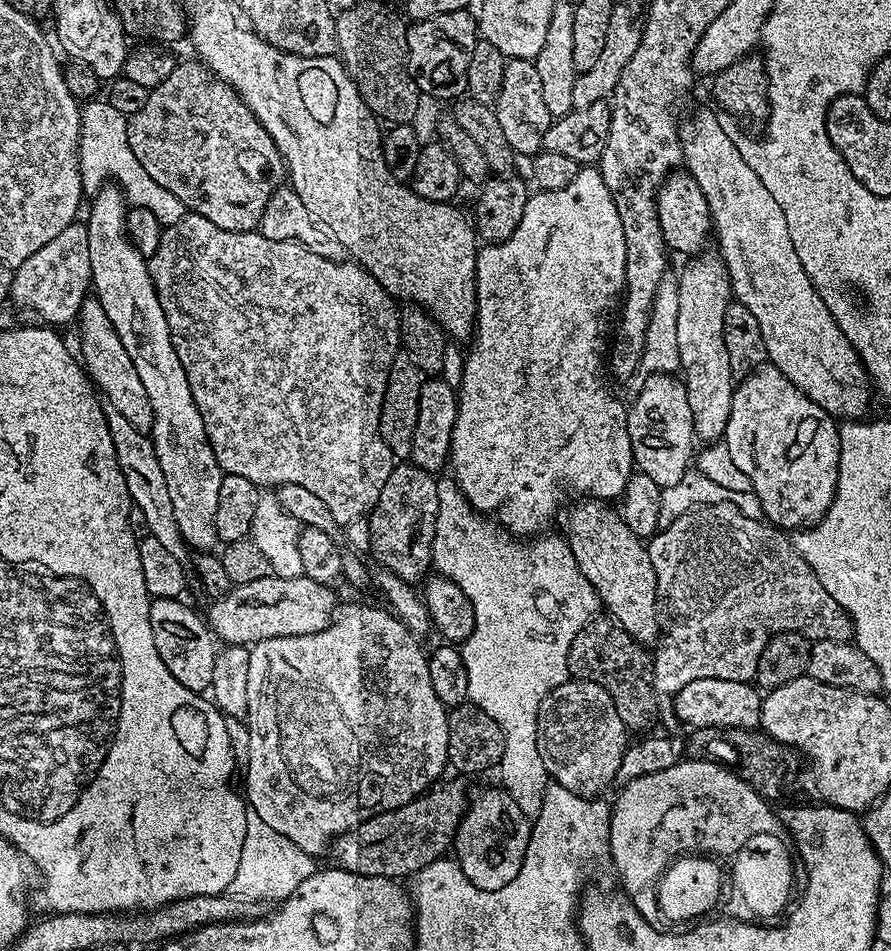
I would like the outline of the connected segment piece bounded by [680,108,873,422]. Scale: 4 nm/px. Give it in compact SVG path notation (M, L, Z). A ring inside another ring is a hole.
M700 108L689 118L688 125L683 125L680 143L684 145L682 162L686 171L694 178L694 182L698 182L698 186L702 186L702 194L706 194L706 206L710 206L712 215L714 240L720 243L718 255L728 265L735 303L746 306L746 310L750 310L750 314L754 314L758 321L762 339L766 341L767 363L786 374L786 378L790 378L790 382L794 382L794 386L798 386L806 398L818 402L818 406L822 406L822 410L826 410L829 416L844 422L867 417L868 403L872 400L873 392L868 370L830 314L826 302L822 302L814 282L810 282L806 270L802 270L798 250L794 250L790 230L786 227L782 206L774 202L770 190L766 190L764 180L758 178L756 168L751 168L743 161L743 155L738 152L730 134L723 129L721 117L715 116L710 109Z

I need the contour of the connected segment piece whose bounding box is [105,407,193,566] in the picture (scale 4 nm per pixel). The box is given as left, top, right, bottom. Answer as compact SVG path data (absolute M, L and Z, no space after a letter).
M107 407L105 416L111 442L114 443L115 457L118 458L119 468L126 480L127 492L131 496L133 507L142 511L145 516L146 523L150 526L150 536L158 538L158 542L162 542L162 547L172 557L178 558L178 562L182 562L186 566L191 565L193 553L185 544L182 534L178 530L178 522L174 522L173 502L170 499L165 474L162 473L162 466L159 465L151 437L147 433L135 429L118 410Z

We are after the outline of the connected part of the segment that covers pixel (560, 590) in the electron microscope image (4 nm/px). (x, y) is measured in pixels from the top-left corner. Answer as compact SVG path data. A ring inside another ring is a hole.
M441 479L438 483L438 514L436 515L436 533L434 534L434 546L432 547L432 563L435 571L444 576L445 579L453 580L462 590L462 594L466 594L466 598L470 598L470 602L474 606L476 625L470 634L470 638L462 641L462 647L460 648L462 662L466 666L468 700L477 704L482 710L486 710L486 714L490 714L490 718L494 718L494 722L498 722L498 726L502 726L504 749L498 765L498 773L500 772L501 778L504 779L502 784L510 794L510 798L514 798L514 802L518 802L518 810L522 810L522 814L529 822L534 822L542 810L544 795L550 783L548 771L542 766L542 754L538 750L538 742L536 741L538 738L538 710L542 706L542 698L546 698L546 694L550 694L550 690L562 686L570 678L568 675L570 642L574 642L578 630L582 630L582 626L586 626L586 622L590 622L597 616L602 605L594 586L590 586L586 574L582 574L582 570L578 570L578 562L574 562L574 554L570 550L567 539L560 537L559 540L556 536L548 536L552 534L540 534L527 542L520 538L514 538L511 532L497 526L491 519L485 518L477 512L469 504L468 499L460 493L460 488L455 479L447 479Z

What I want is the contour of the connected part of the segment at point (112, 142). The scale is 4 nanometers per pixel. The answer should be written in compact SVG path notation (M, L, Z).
M108 101L97 102L93 103L94 122L81 127L80 173L85 193L95 195L109 181L107 178L114 178L117 181L113 181L120 187L125 201L131 207L150 210L158 218L161 227L165 228L180 221L188 212L185 204L164 186L155 182L134 156L129 144L127 117L119 114Z

